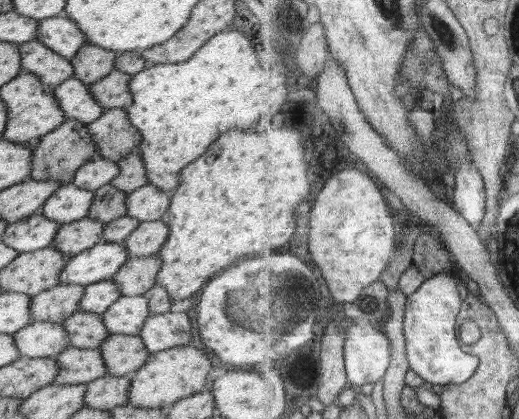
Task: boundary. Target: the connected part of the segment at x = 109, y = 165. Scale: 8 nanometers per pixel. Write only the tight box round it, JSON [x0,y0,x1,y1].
[72,157,118,191]

